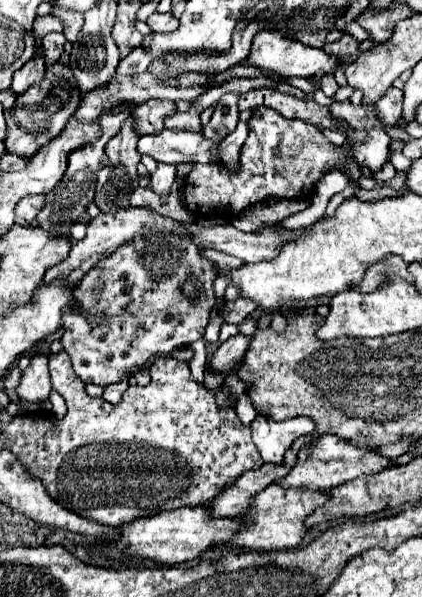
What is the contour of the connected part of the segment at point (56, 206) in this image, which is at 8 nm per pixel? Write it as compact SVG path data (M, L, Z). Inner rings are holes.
M130 109L122 111L122 113L100 113L98 117L98 125L102 129L102 137L98 141L94 141L94 145L84 145L82 149L74 149L74 153L70 153L68 157L68 169L62 177L62 181L50 191L46 193L46 205L42 209L42 213L38 213L38 227L52 233L52 235L58 235L58 237L66 237L70 239L70 227L78 221L82 221L84 213L86 213L86 207L88 203L94 199L94 191L96 191L96 175L98 171L108 163L108 157L104 153L104 147L106 143L122 129L124 121L130 117L128 113Z

